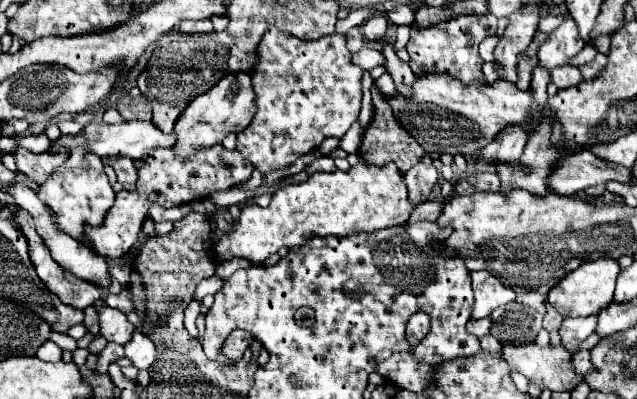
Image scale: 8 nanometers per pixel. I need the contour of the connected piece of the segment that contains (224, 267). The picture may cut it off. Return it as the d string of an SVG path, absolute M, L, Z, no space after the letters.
M233 258L233 260L225 260L223 264L217 264L217 274L223 278L223 280L227 280L233 272L237 272L239 268L249 268L249 266L253 266L249 260L245 260L245 258Z

